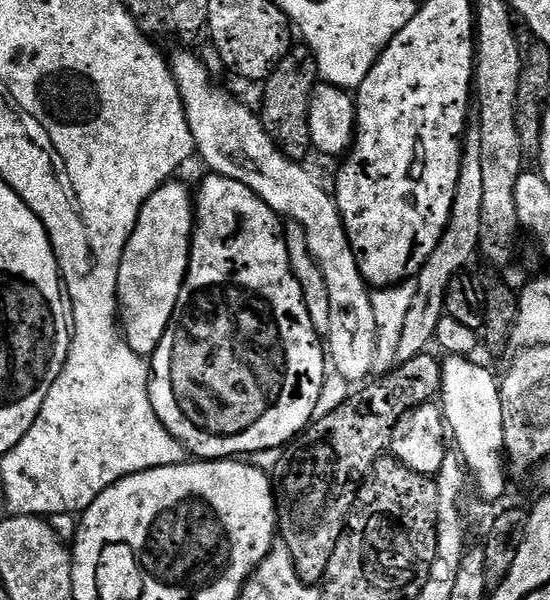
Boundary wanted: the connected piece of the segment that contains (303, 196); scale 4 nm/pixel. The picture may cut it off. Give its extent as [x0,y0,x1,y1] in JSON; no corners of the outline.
[169,52,377,381]

